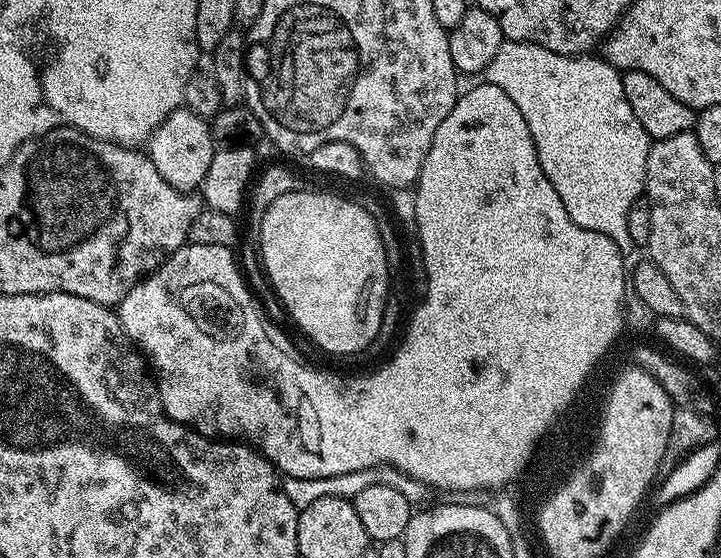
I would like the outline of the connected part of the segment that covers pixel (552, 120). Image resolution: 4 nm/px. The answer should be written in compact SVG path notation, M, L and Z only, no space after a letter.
M505 40L498 54L494 54L488 63L486 80L506 90L514 106L522 110L522 118L526 118L526 126L530 126L530 138L534 142L538 162L546 178L550 178L550 186L558 190L558 198L562 198L566 214L570 214L578 226L606 234L606 238L610 238L620 252L628 254L630 250L633 251L634 245L626 227L626 214L630 214L630 206L634 206L634 202L645 195L650 138L646 130L642 130L638 114L634 114L630 102L626 102L623 75L607 60L595 60L594 57L592 54L554 54L554 50L546 50L530 42Z

